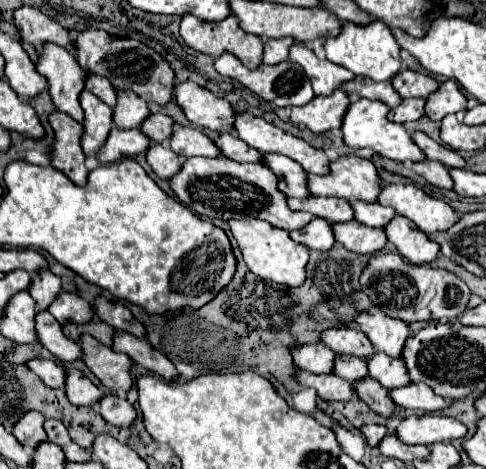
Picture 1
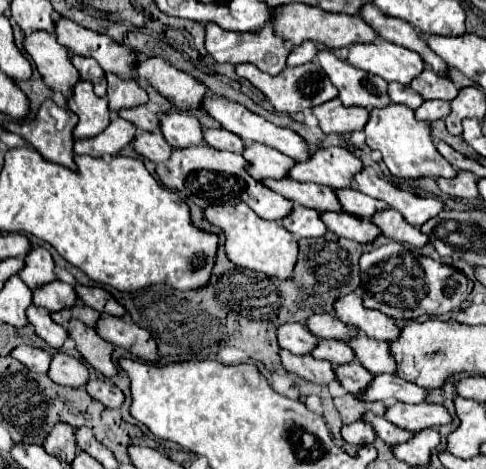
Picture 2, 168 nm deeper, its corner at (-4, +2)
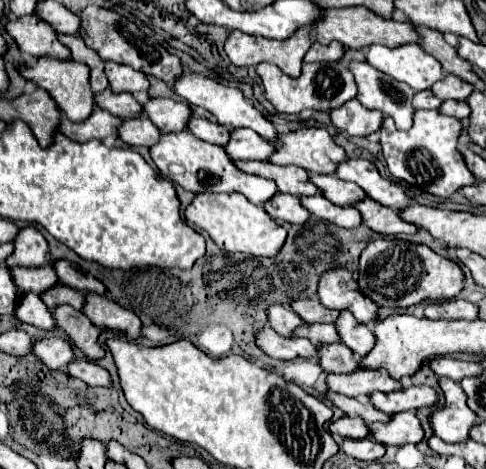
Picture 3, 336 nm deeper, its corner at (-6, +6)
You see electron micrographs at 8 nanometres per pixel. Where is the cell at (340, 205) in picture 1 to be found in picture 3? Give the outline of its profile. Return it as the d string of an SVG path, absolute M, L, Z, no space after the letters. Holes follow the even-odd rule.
M240 160L234 162L236 168L240 168L246 174L256 174L260 178L270 178L276 182L280 192L292 194L292 196L310 196L310 194L320 194L312 182L308 182L308 172L300 166L276 166L270 162L260 162L260 160Z

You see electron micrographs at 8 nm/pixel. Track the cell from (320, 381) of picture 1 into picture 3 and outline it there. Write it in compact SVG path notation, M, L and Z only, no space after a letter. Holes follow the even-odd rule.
M262 326L254 336L256 346L272 356L282 360L294 360L294 358L316 358L316 346L312 346L306 338L288 336L282 338L278 332L274 332L270 326Z

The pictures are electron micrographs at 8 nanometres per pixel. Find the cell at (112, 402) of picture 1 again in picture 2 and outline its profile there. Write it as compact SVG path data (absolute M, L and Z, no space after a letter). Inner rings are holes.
M90 380L86 384L86 392L92 398L100 400L106 408L122 408L122 404L124 404L122 390L110 382L104 382L104 380Z

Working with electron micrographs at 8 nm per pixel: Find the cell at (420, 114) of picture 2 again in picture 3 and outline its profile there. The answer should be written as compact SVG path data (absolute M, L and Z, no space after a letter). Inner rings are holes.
M448 100L444 102L444 106L440 106L440 112L446 116L454 116L454 118L468 118L470 116L470 106L466 102L456 102L456 100Z

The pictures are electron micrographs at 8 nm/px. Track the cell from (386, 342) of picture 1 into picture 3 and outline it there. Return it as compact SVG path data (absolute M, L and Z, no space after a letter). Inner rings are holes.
M330 268L318 280L318 298L326 308L350 310L358 322L368 324L376 320L378 306L360 294L352 272L346 268Z

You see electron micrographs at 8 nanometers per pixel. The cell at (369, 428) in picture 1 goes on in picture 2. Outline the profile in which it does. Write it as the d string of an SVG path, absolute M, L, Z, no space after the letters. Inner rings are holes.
M352 422L352 424L346 424L342 426L342 438L350 444L372 444L376 440L376 432L374 428L370 426L370 422Z

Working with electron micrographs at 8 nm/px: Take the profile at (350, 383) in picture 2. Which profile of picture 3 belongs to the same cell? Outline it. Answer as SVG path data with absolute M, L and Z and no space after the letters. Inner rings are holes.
M342 342L318 346L318 356L320 356L318 362L326 374L330 374L330 372L348 374L358 368L358 360L354 358L352 350L348 346L344 346Z

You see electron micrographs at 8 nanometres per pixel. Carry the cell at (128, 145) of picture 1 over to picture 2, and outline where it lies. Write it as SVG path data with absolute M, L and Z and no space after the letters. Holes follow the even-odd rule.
M118 116L116 120L110 122L110 126L102 134L98 134L98 138L76 140L74 152L86 154L86 156L92 156L92 158L102 158L106 154L116 156L124 146L132 144L134 138L136 138L136 126Z

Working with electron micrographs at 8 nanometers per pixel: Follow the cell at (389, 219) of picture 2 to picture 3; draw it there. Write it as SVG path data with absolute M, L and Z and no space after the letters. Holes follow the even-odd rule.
M372 198L354 202L354 208L362 214L364 224L378 234L394 236L394 234L414 234L418 230L416 226L404 222L394 210L388 210L378 202L372 202Z

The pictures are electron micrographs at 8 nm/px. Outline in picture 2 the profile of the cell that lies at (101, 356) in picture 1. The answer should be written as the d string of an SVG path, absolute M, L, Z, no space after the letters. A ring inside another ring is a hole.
M70 322L68 334L76 342L76 350L84 356L84 360L92 368L100 370L106 378L112 378L112 376L118 374L118 370L116 370L116 366L112 362L114 344L102 340L96 330L90 330L82 322Z

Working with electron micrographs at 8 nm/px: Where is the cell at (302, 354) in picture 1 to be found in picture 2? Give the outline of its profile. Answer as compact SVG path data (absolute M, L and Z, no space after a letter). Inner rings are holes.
M288 322L286 326L278 328L278 344L280 348L296 356L304 356L304 354L312 354L312 350L318 344L318 338L304 324Z

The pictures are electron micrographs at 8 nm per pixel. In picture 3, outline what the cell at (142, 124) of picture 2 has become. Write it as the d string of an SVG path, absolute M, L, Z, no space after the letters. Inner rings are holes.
M110 88L96 94L96 106L108 110L110 114L114 114L122 120L138 118L142 114L142 106L134 100L132 94L128 94L128 92L110 92Z

